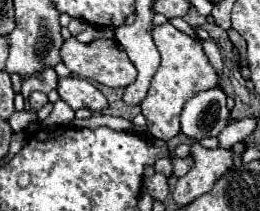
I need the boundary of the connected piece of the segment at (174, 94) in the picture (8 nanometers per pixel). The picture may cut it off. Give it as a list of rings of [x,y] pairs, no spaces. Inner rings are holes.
[[[165,22],[165,24],[153,28],[153,40],[155,40],[157,50],[161,52],[161,66],[151,80],[147,98],[141,104],[141,114],[147,118],[149,132],[155,138],[167,142],[181,132],[179,114],[183,110],[183,104],[189,98],[197,96],[197,92],[215,88],[219,82],[219,76],[213,70],[207,54],[203,52],[203,44],[199,38],[187,36],[187,34],[179,32],[175,26],[171,26],[169,22]]]

